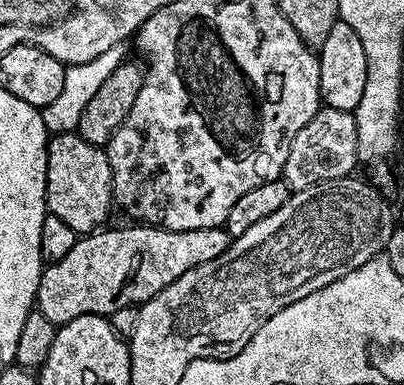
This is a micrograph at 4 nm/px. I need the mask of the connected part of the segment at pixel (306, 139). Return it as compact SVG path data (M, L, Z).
M323 106L313 116L313 120L309 120L309 124L305 124L305 128L293 136L293 144L289 144L289 160L285 160L281 177L292 191L304 190L322 182L348 177L358 162L354 113Z

